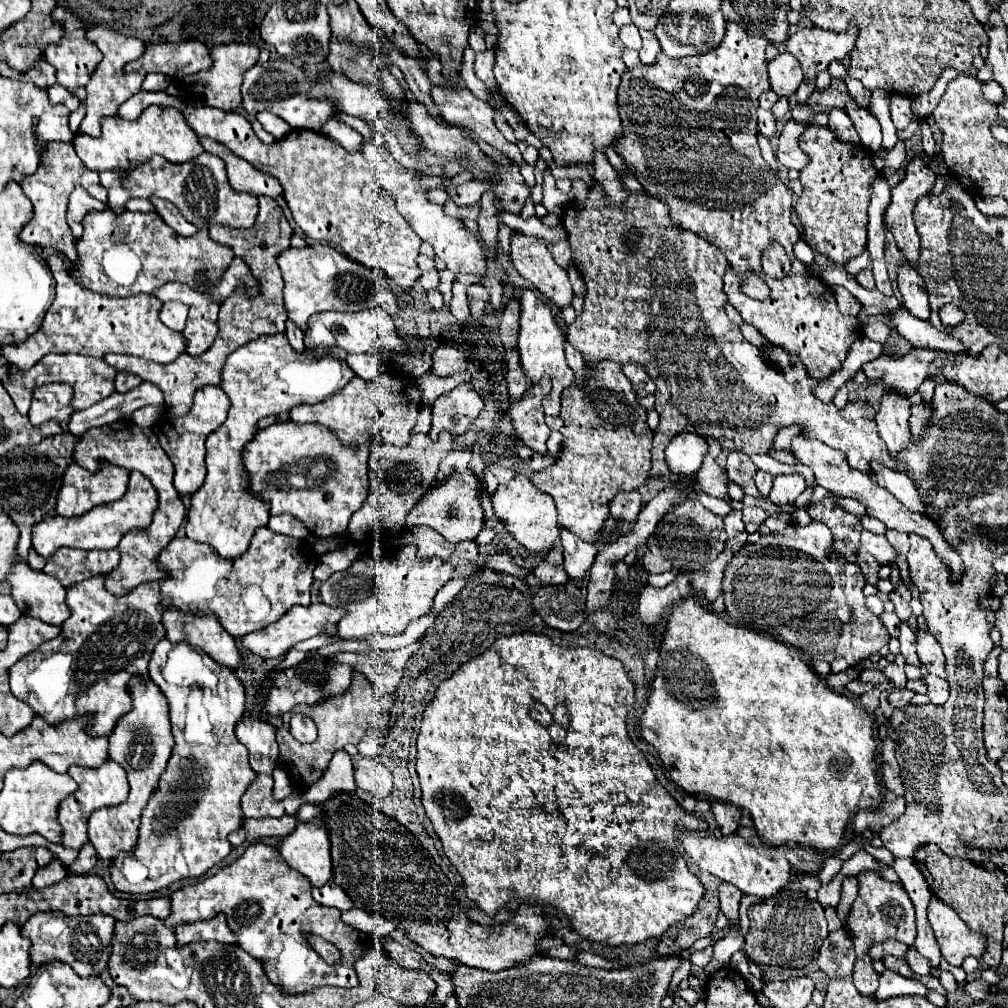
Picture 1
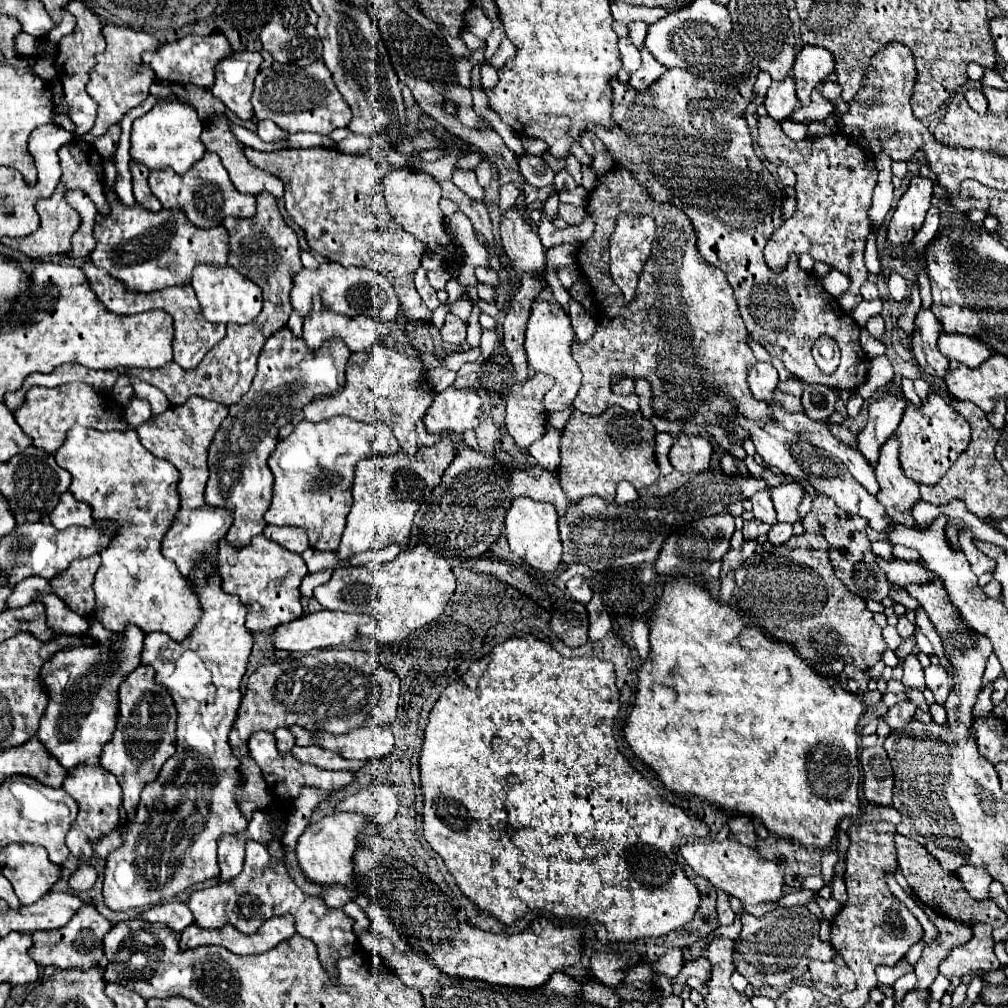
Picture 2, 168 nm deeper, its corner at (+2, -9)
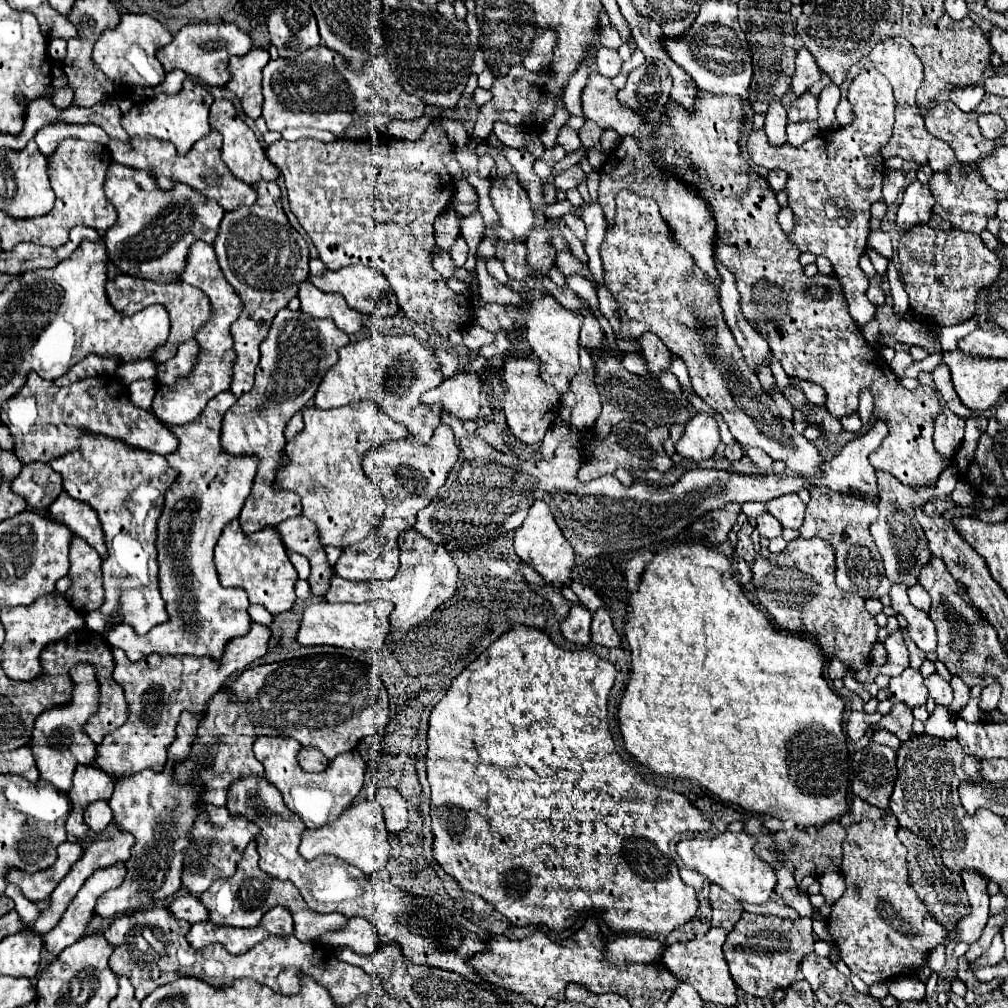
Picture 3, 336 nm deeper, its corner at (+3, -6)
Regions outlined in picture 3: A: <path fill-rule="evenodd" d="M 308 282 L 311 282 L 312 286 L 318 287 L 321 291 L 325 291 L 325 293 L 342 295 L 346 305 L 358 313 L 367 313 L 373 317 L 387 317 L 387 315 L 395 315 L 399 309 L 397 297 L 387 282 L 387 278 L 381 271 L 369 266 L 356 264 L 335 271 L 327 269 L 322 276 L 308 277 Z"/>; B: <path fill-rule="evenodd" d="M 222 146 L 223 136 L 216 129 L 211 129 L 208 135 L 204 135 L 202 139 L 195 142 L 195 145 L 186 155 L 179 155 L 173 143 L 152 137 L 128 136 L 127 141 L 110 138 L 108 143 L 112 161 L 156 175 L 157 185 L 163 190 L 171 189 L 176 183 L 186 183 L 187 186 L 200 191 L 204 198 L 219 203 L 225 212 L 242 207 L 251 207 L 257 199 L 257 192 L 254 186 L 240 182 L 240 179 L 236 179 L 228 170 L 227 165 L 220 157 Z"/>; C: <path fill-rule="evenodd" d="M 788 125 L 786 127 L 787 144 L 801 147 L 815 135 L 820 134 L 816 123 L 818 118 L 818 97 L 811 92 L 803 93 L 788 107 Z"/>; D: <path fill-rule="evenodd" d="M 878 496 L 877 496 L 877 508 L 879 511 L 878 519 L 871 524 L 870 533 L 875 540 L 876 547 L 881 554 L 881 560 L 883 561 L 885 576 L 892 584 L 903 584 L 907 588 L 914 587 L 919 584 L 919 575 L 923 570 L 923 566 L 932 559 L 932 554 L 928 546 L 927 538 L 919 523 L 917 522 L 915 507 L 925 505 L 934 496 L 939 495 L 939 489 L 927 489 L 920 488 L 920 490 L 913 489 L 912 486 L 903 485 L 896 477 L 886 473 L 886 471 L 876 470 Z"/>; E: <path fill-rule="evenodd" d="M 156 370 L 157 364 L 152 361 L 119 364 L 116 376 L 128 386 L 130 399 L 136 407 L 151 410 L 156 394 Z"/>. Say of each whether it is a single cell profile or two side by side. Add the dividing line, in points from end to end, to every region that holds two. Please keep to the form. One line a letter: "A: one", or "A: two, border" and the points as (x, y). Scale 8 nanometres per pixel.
A: one
B: one
C: two, border (815, 121), (801, 121), (788, 122)
D: one
E: two, border (154, 381), (152, 379), (136, 379), (127, 385)

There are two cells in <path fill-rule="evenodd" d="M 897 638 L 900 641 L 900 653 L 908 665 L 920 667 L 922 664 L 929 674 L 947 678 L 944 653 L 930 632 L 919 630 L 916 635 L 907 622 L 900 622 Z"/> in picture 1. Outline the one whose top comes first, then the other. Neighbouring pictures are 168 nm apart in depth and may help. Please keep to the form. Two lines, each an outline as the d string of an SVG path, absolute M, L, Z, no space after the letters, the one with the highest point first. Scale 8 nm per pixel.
M900 622L897 638L900 641L900 653L904 656L905 662L908 665L920 667L921 661L916 648L917 635L907 622Z
M919 630L916 648L921 664L928 669L929 674L947 678L944 653L930 632Z

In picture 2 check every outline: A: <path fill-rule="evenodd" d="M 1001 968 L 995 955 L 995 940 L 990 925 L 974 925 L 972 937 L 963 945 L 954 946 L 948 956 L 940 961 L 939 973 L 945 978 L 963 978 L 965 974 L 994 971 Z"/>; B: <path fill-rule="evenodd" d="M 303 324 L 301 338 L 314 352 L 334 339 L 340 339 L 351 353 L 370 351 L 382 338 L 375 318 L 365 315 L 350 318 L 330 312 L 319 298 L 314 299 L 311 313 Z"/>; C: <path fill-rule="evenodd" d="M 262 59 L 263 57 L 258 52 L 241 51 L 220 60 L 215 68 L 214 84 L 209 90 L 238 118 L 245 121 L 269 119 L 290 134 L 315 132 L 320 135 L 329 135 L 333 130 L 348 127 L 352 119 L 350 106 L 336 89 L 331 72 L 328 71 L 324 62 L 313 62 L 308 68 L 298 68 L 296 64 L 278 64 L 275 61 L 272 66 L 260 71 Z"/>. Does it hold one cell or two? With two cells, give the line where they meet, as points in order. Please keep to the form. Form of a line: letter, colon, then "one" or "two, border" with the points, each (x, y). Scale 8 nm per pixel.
A: one
B: one
C: two, border (259, 70), (255, 75), (250, 97), (255, 118)

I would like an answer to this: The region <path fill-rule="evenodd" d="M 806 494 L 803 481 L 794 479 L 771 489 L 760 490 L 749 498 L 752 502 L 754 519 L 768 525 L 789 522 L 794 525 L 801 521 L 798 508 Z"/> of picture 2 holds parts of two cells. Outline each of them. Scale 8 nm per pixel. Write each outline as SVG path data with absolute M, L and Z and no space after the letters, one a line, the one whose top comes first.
M794 479L786 484L781 484L769 489L774 509L777 514L778 522L789 522L794 525L801 521L798 515L798 508L806 494L806 488L803 481Z
M769 489L760 490L749 498L752 502L752 514L754 519L761 520L768 525L777 524L777 514L771 499Z

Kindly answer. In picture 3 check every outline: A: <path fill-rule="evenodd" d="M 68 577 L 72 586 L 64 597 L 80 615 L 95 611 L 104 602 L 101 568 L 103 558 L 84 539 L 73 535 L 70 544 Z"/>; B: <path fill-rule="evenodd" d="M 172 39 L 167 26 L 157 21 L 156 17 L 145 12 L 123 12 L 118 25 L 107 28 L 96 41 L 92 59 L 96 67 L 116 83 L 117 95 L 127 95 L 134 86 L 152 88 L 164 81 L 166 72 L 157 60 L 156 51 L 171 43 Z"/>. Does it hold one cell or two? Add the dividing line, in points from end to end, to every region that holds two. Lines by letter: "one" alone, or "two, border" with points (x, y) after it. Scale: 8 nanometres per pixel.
A: one
B: one

